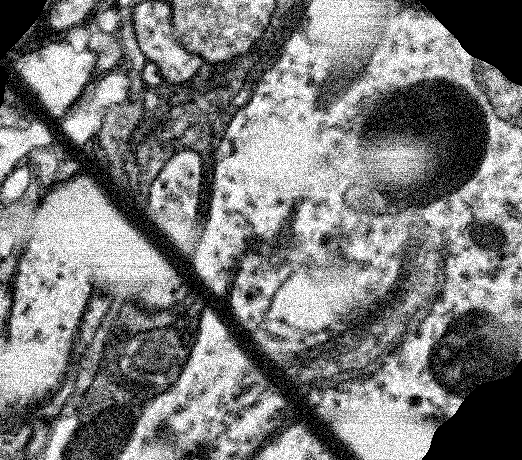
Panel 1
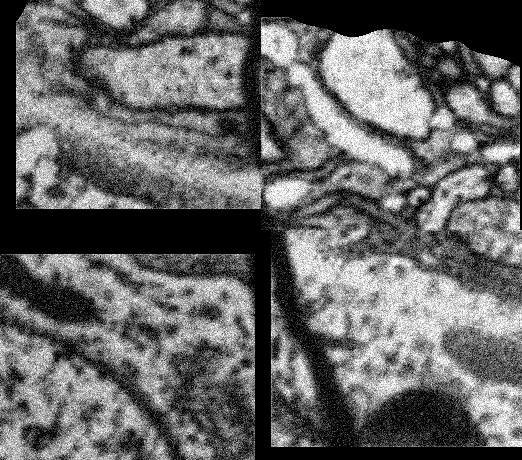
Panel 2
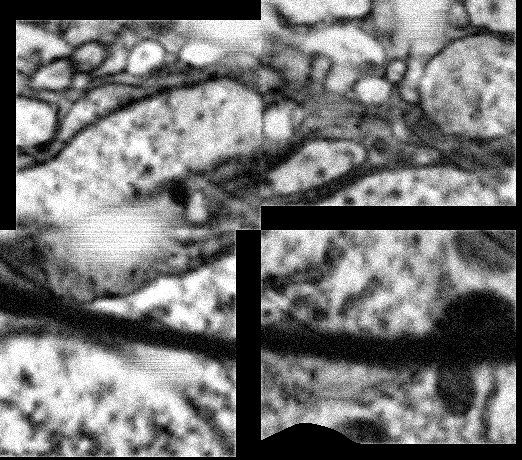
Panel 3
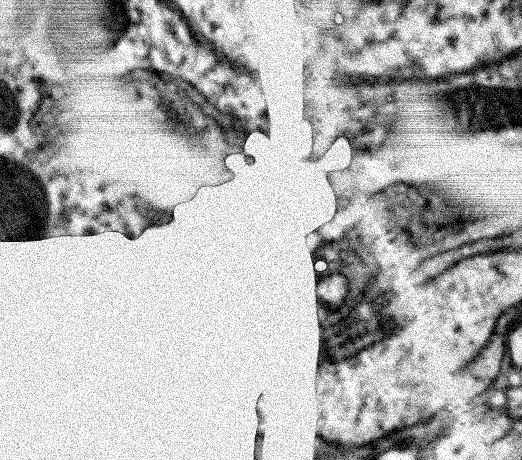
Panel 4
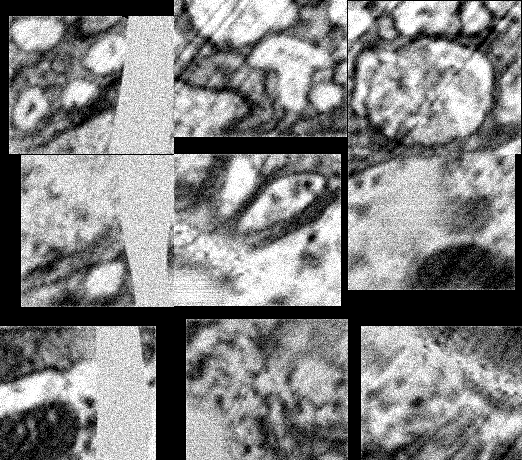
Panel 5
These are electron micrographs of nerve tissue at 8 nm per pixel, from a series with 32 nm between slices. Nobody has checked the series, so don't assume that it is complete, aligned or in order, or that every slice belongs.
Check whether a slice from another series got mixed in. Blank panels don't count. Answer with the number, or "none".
none

